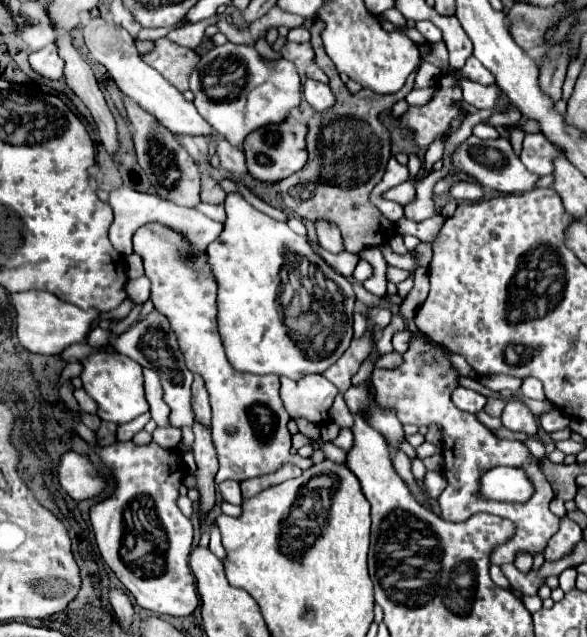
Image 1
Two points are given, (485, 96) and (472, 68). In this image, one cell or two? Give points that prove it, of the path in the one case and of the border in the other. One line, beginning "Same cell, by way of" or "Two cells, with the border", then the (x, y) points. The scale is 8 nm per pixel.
Two cells, with the border (460, 70), (462, 74), (465, 74), (473, 81), (477, 81), (477, 83), (488, 86), (495, 84)

